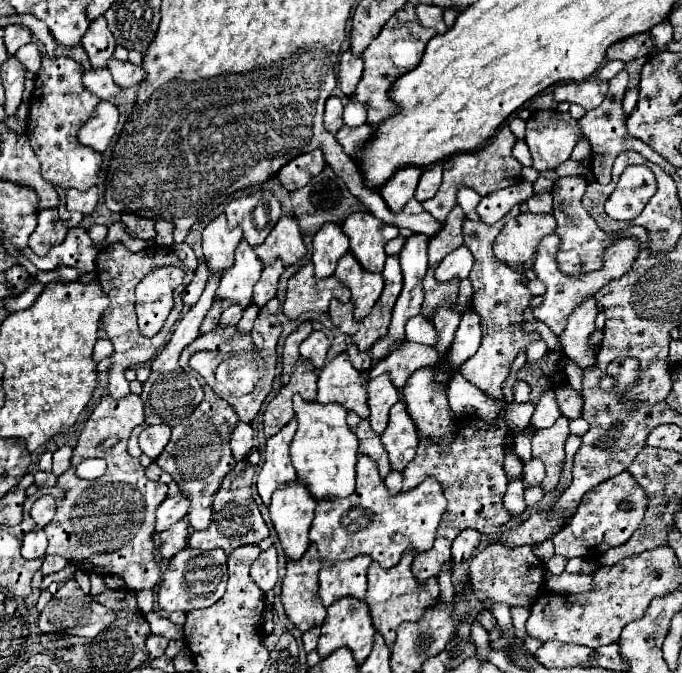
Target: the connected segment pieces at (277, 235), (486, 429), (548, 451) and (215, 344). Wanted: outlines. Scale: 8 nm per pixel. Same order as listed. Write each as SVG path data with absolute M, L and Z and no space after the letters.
M283 215L279 223L273 227L269 239L263 245L255 247L255 253L259 261L267 267L269 263L275 263L275 259L281 259L285 267L293 265L301 257L305 257L307 249L301 239L297 219Z
M501 415L499 427L479 419L465 421L459 427L453 445L449 447L431 443L431 441L419 443L415 459L403 471L403 491L417 487L431 475L441 483L443 495L447 499L447 509L437 527L433 549L427 553L415 555L413 575L419 579L419 583L427 583L431 577L439 577L443 565L451 565L451 543L463 529L477 529L479 533L493 535L493 533L499 533L501 527L511 519L511 515L503 507L503 495L509 483L503 471L507 433L509 429Z
M559 417L553 427L539 429L537 435L533 435L533 439L531 439L533 457L539 457L547 469L547 475L541 483L545 493L553 491L559 483L559 475L561 475L563 461L565 461L563 447L565 447L567 435L569 435L569 421L565 417Z
M217 327L217 329L213 329L211 333L197 337L197 339L181 353L179 365L181 365L185 371L193 373L193 375L203 383L203 377L189 367L189 357L191 357L191 355L195 355L197 351L231 351L231 353L237 353L237 351L243 351L243 349L253 349L251 335L249 335L249 333L237 331L237 327Z

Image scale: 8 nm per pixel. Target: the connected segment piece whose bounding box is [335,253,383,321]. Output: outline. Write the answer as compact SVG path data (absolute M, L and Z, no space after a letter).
M351 253L343 255L343 259L337 265L335 271L335 279L341 281L341 285L349 287L351 291L351 303L353 303L353 317L357 321L365 319L375 301L379 299L381 291L383 291L383 277L381 273L369 273L365 269L361 269L361 265L355 261L355 257Z

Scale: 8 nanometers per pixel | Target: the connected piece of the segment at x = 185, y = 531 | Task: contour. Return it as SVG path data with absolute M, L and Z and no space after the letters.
M177 521L173 527L161 533L161 545L159 545L159 557L169 561L177 551L187 547L187 535L189 535L189 525L187 521Z

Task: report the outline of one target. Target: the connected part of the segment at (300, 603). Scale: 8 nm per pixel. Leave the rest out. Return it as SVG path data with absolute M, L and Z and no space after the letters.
M311 545L299 561L287 563L281 601L285 615L301 633L319 627L327 615L327 609L319 599L317 585L317 573L321 567L323 565L315 545Z

